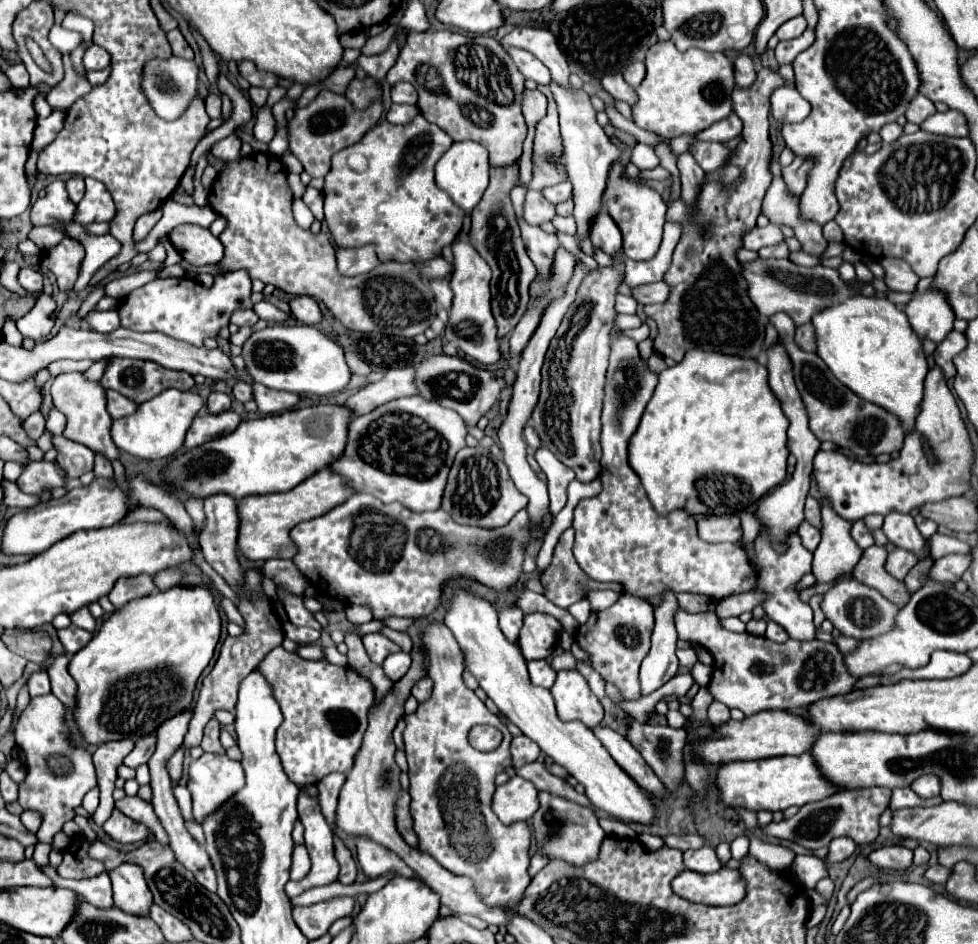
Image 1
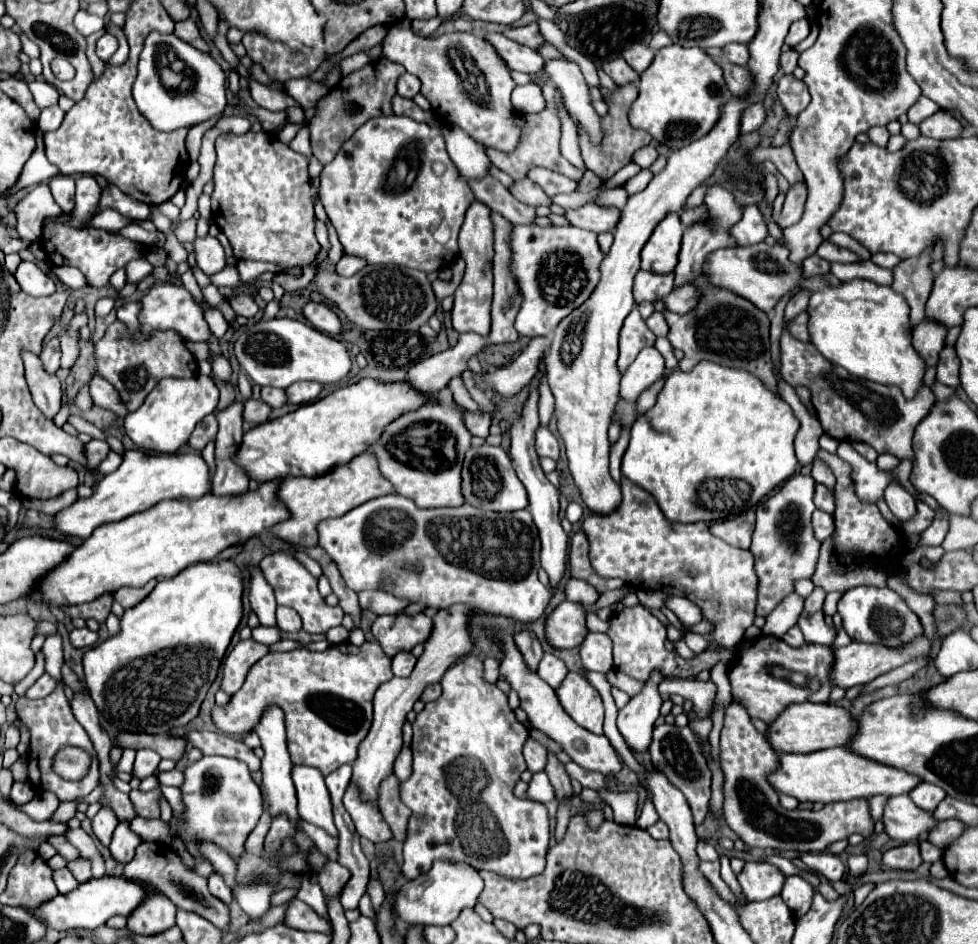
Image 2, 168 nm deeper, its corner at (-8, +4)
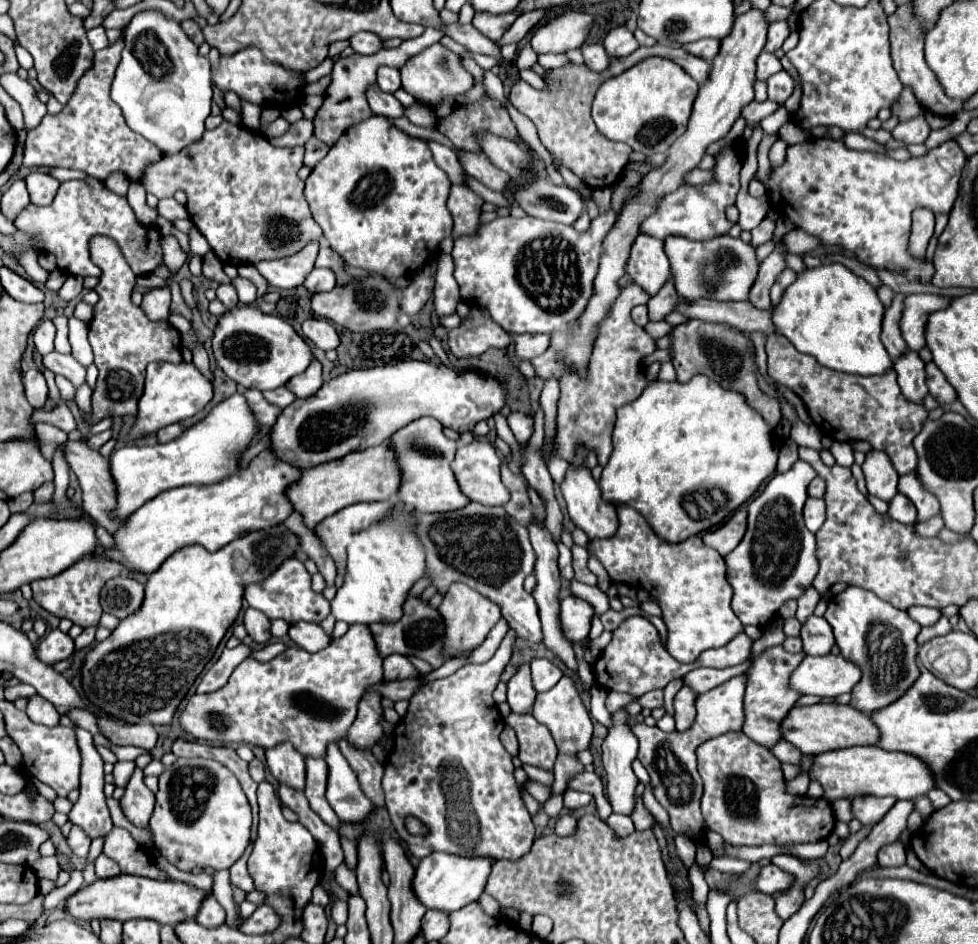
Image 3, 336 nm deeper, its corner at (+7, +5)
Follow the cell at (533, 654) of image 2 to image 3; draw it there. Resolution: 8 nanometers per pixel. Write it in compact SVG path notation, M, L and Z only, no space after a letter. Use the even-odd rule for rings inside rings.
M521 663L515 671L515 675L507 681L507 703L511 711L515 713L529 713L533 707L533 697L537 691L531 685L531 673L529 663Z

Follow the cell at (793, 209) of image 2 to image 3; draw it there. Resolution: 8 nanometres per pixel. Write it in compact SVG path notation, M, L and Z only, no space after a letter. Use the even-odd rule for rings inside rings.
M769 217L763 219L763 221L761 221L753 231L751 231L751 235L753 235L751 245L753 245L753 247L759 247L761 243L769 241L769 239L773 237L773 231L775 231L775 221L771 221Z

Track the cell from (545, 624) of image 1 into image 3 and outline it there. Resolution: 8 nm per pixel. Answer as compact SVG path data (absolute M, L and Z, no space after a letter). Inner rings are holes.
M565 597L559 607L559 623L567 641L581 641L591 629L593 609L589 603L577 597Z

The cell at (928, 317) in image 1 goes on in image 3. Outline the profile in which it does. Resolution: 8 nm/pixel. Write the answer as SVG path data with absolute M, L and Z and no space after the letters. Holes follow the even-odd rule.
M907 349L897 361L895 361L895 373L901 391L905 397L911 401L923 403L923 397L927 395L927 385L925 385L925 363L921 361L919 353L913 349Z

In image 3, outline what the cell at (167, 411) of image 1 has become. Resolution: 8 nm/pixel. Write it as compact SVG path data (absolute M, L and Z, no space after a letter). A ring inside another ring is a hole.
M153 363L147 369L145 391L137 403L135 421L129 429L129 439L143 439L143 435L157 433L159 429L193 417L199 413L213 397L213 385L195 369L193 363Z

